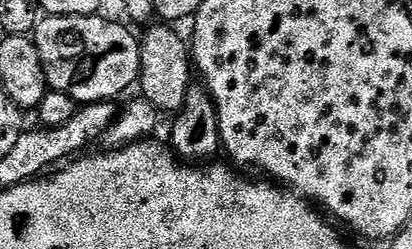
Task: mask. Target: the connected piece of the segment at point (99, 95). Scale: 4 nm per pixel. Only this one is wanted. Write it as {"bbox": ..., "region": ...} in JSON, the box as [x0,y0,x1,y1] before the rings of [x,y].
{"bbox":[31,16,141,104],"region":[[[45,16],[38,21],[31,37],[37,43],[39,60],[43,64],[45,80],[50,91],[65,93],[77,104],[108,102],[136,83],[141,77],[141,44],[130,27],[109,23],[98,16]]]}

